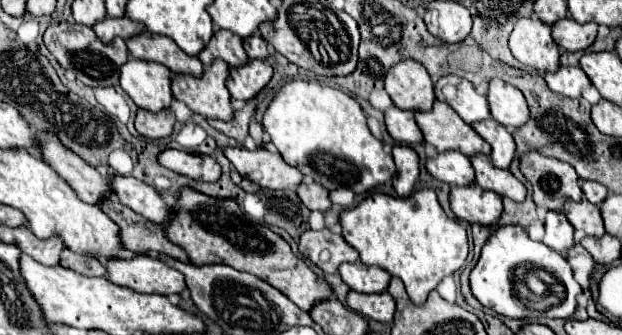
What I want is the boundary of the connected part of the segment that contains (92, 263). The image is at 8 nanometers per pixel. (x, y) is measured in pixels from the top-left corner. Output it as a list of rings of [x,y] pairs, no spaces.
[[[63,248],[63,252],[61,252],[61,266],[71,268],[85,276],[105,276],[105,266],[95,256],[79,254],[69,248]]]

